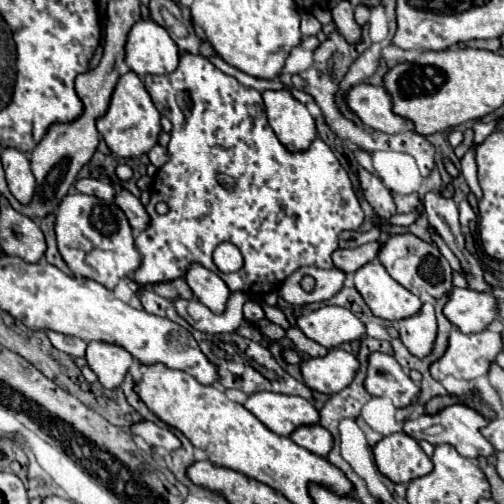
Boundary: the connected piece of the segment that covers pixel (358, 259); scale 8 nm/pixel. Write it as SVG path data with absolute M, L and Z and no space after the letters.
M370 242L370 244L364 244L364 246L358 246L358 248L348 248L348 250L336 250L332 254L332 260L334 260L334 266L344 270L346 274L354 274L358 268L362 268L364 264L372 262L376 256L378 256L378 250L380 250L380 242Z

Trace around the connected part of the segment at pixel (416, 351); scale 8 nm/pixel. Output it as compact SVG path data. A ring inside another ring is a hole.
M424 304L416 316L400 320L398 326L400 340L410 350L410 354L424 358L432 352L436 340L436 316L432 304Z

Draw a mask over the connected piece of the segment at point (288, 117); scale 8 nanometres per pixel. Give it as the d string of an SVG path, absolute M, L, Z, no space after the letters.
M268 90L262 96L268 122L282 146L290 152L308 150L308 146L316 140L316 126L306 106L298 102L288 90Z

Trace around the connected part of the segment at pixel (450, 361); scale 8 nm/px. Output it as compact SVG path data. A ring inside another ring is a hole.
M458 328L450 332L446 354L430 366L436 380L444 376L456 376L462 380L474 380L488 374L490 364L502 352L502 336L492 330L478 334L464 334Z

